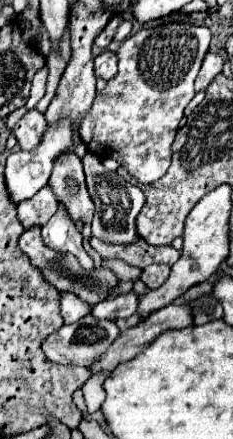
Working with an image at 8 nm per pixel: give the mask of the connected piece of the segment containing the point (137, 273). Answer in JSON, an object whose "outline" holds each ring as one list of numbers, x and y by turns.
{"outline":[[105,260,103,262,105,268,111,268,115,272,115,276,119,280,129,280,129,282,137,282,141,278,141,270,139,268,133,268,121,260]]}

